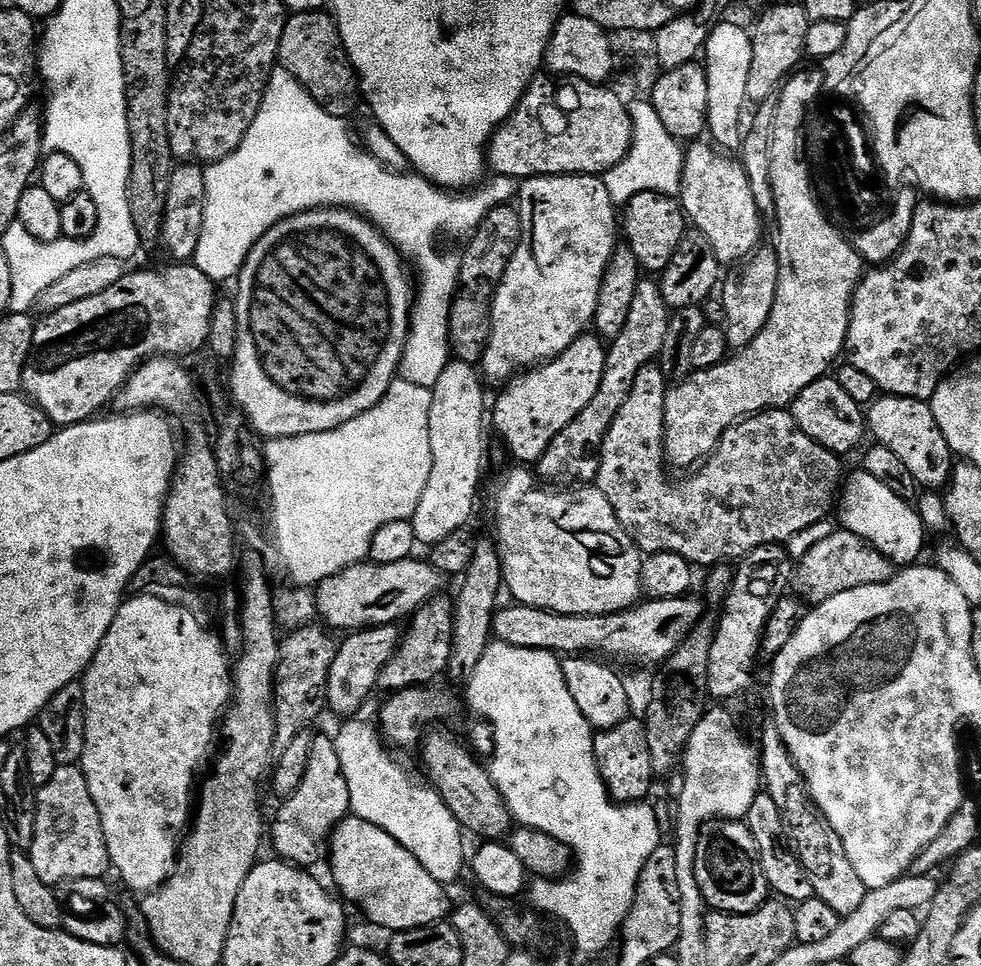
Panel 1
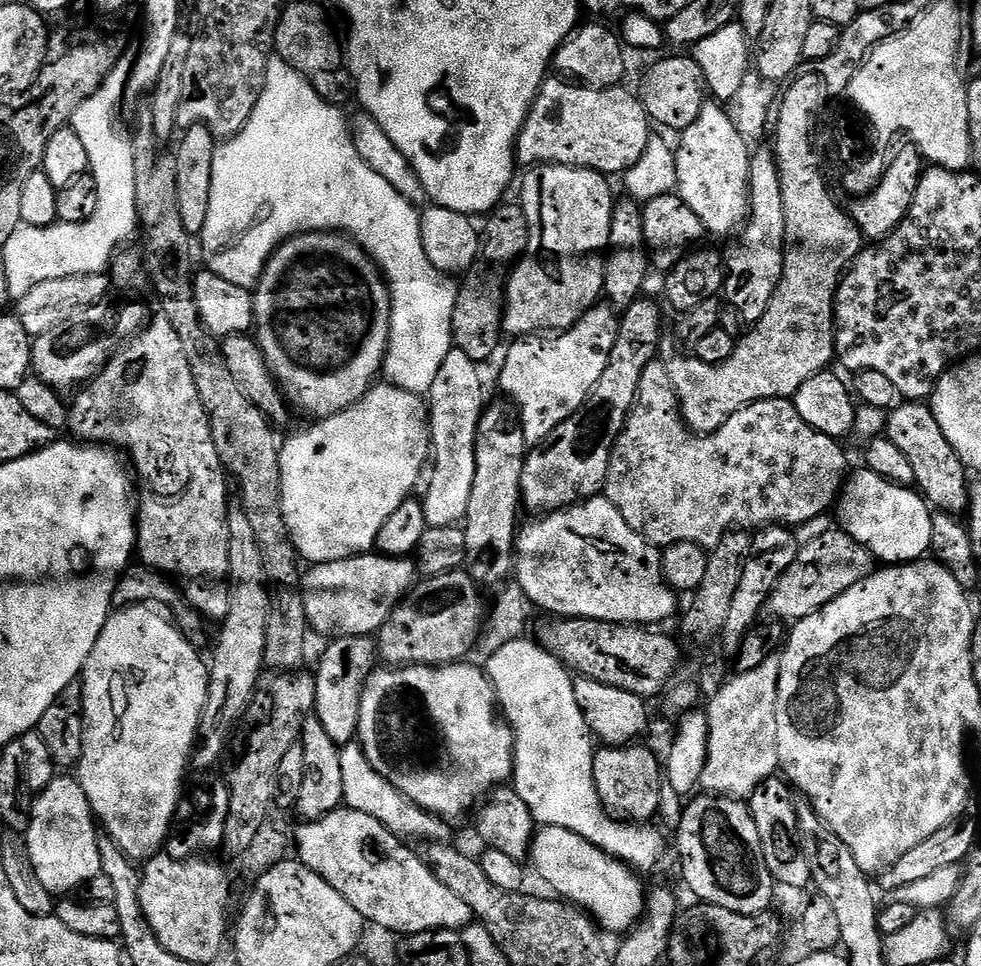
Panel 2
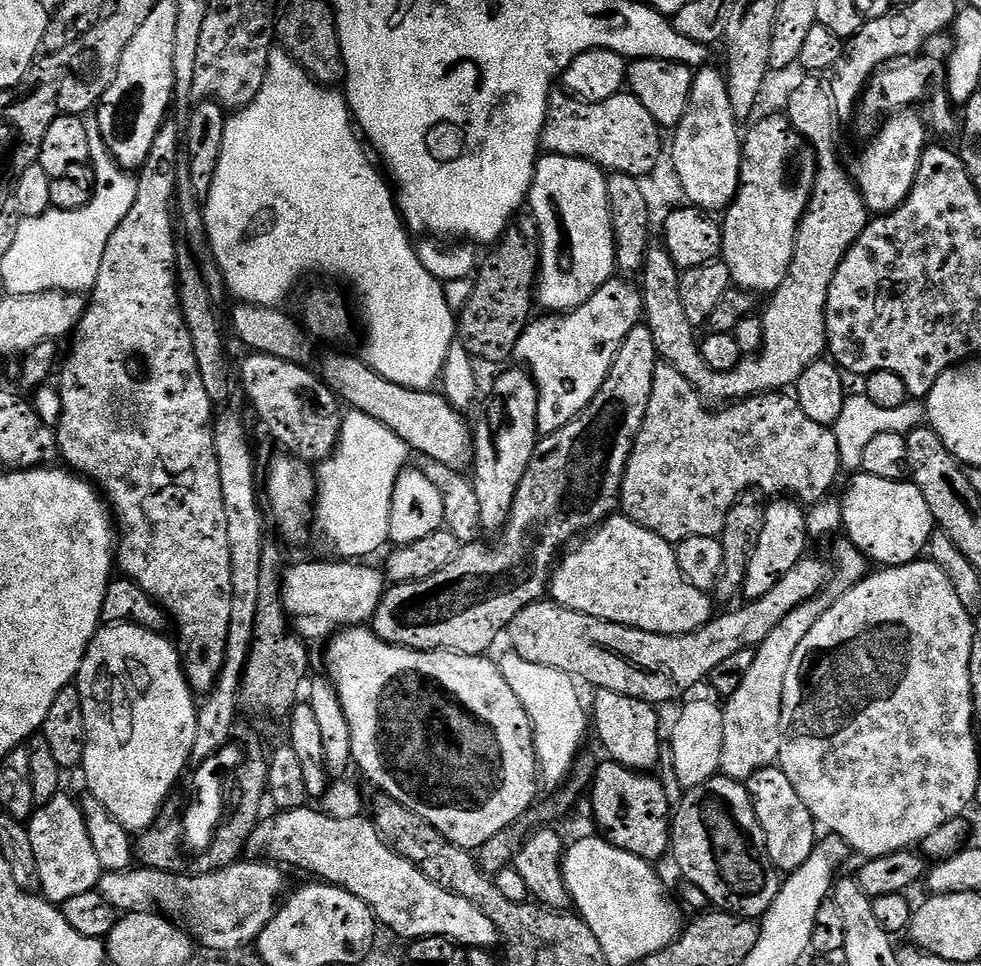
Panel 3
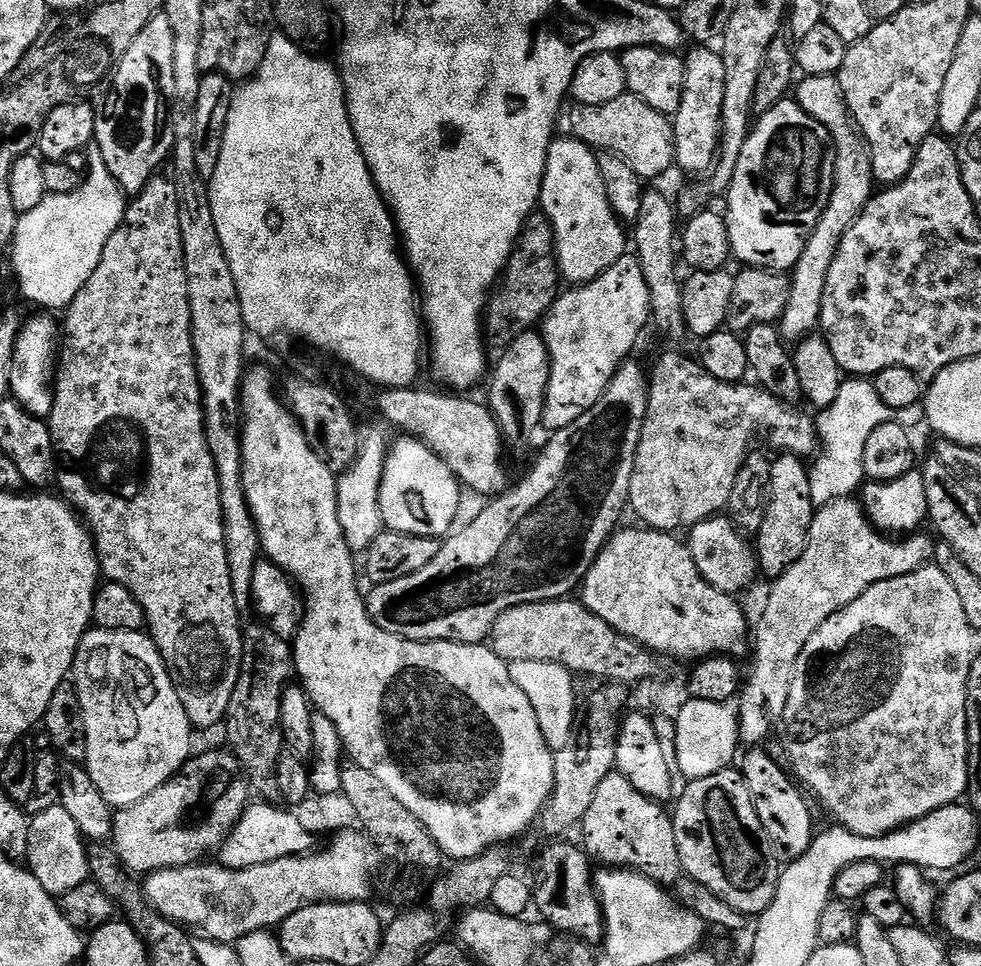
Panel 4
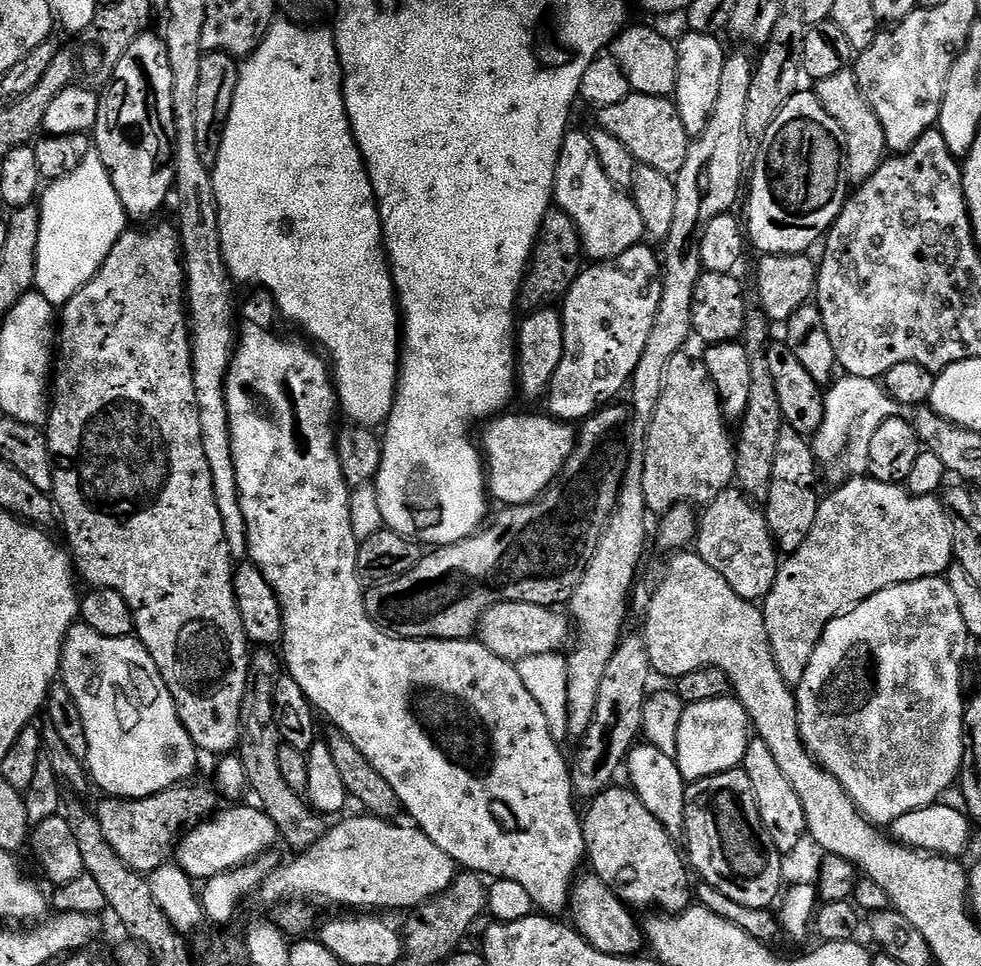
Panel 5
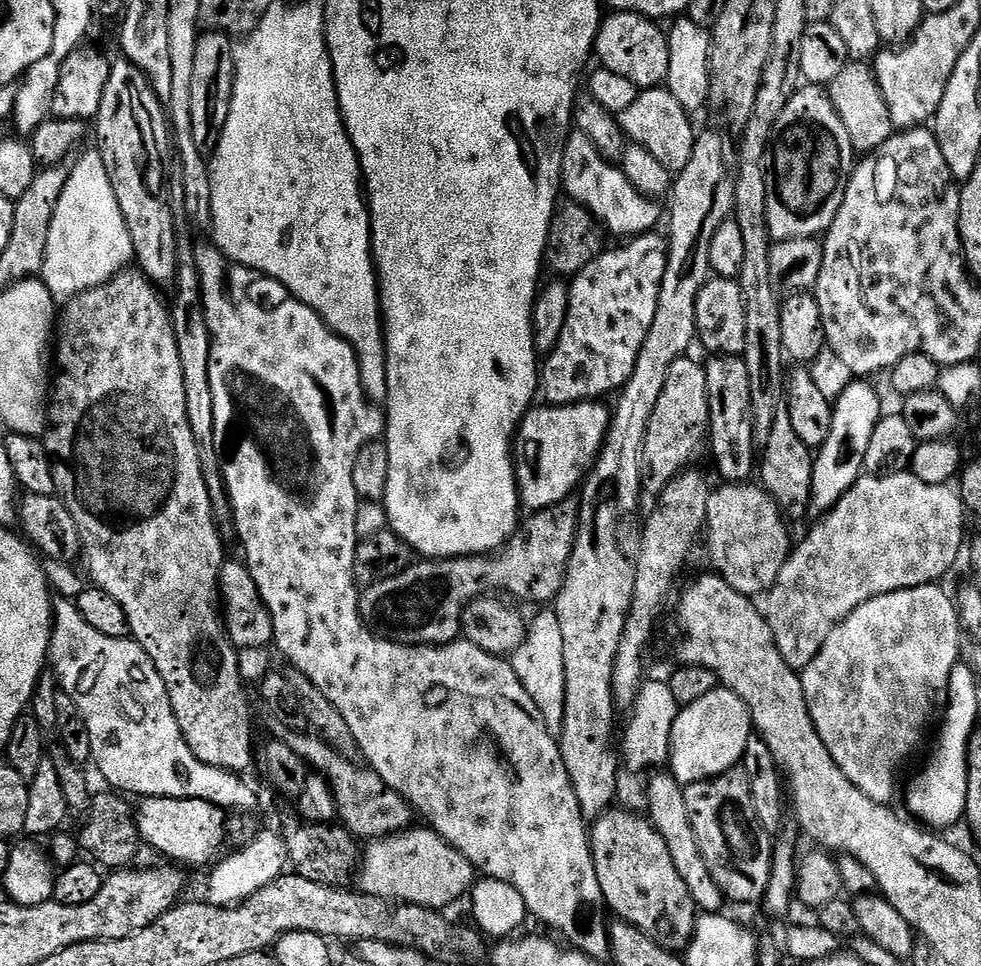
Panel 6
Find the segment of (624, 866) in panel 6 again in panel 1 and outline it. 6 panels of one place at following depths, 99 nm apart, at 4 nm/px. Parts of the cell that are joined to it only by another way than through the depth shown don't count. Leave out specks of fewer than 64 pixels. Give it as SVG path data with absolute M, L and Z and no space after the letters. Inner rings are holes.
M629 718L613 728L605 728L595 733L594 758L602 774L602 782L608 787L608 795L618 804L639 804L649 799L652 780L656 776L650 762L650 742L648 725L643 719Z

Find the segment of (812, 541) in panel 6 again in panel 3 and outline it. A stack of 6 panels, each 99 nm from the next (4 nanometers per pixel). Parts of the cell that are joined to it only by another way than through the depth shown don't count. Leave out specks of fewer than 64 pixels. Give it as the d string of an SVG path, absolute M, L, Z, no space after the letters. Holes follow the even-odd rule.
M841 538L837 542L832 556L831 559L834 561L834 564L834 559L836 559L836 564L840 567L840 573L837 576L835 573L831 577L826 589L827 594L816 596L812 600L807 600L802 606L790 610L790 614L786 614L786 618L782 618L782 622L778 622L778 626L774 626L774 630L770 630L770 638L766 638L761 642L760 647L756 649L756 657L753 664L750 665L749 672L746 673L746 678L742 681L742 686L738 686L738 690L734 690L734 694L727 697L726 703L723 705L724 721L722 722L722 748L719 771L723 775L730 777L731 780L746 782L758 770L775 765L779 761L780 743L782 742L782 734L780 733L782 686L786 686L786 670L790 667L790 658L794 658L794 650L798 650L802 638L806 638L806 634L810 634L810 626L814 626L814 622L818 622L818 618L822 618L825 610L832 605L833 598L839 596L841 592L848 592L858 581L869 575L870 561L868 557L857 550L851 540Z

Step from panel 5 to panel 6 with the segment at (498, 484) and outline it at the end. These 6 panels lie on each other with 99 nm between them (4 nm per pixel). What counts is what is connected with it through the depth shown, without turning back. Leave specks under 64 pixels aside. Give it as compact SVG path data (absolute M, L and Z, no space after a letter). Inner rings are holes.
M600 400L543 407L528 409L519 426L518 443L514 448L516 488L520 491L521 505L529 513L553 508L583 485L596 465L612 421L612 408Z

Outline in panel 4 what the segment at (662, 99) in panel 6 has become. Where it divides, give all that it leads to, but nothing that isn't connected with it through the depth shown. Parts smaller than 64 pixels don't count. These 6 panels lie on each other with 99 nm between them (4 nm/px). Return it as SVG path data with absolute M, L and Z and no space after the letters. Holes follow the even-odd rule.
M625 94L602 106L586 106L569 99L560 107L556 127L561 137L582 142L597 153L609 152L622 158L622 162L626 162L626 166L630 166L630 170L634 170L634 174L638 174L645 182L673 171L676 143L672 133L672 120L658 114L654 106L646 106L646 102L642 102L642 98L637 96Z

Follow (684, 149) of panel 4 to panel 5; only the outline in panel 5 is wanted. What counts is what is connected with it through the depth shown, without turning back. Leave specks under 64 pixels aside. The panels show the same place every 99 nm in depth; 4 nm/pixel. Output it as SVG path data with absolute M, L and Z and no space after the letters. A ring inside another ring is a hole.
M691 30L676 44L678 58L678 74L676 75L676 91L674 99L678 118L682 118L682 126L686 126L689 138L702 135L706 130L706 122L710 122L710 114L714 110L714 102L718 99L718 89L722 78L722 66L726 59L726 51L720 45L719 35L711 36Z

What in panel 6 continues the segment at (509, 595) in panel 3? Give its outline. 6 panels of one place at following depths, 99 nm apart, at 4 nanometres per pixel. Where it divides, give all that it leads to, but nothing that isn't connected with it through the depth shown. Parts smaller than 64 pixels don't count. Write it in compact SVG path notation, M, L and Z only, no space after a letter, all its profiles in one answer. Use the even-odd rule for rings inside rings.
M569 498L553 508L544 508L533 512L523 521L522 530L517 531L511 541L503 548L483 556L455 556L452 560L421 559L414 562L397 576L388 576L377 584L369 584L360 593L360 616L364 623L378 636L386 640L394 640L397 644L413 646L435 646L450 644L461 635L460 623L462 614L471 600L485 594L500 594L505 588L512 596L520 600L529 600L535 606L544 606L555 601L562 590L568 563L574 550L574 542L578 534L580 521L580 505Z

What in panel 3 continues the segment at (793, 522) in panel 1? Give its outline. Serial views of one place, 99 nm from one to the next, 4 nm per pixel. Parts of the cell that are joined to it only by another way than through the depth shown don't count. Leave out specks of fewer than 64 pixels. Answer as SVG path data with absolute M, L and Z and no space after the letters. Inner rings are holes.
M663 362L657 363L654 370L654 386L650 390L650 406L646 406L646 418L642 422L642 430L638 430L638 438L632 447L632 453L628 459L628 465L622 478L622 490L620 491L620 508L623 515L628 516L638 526L658 534L663 540L679 542L686 538L702 538L703 536L719 537L726 526L726 514L736 504L736 501L745 495L747 488L757 484L764 492L769 492L769 497L776 498L781 494L794 494L795 499L805 506L819 504L829 495L828 492L835 484L838 474L841 475L840 455L838 454L838 442L835 431L827 424L814 422L814 418L808 417L806 410L796 401L795 395L785 394L783 391L765 392L762 396L750 396L747 400L729 403L719 410L713 410L696 393L696 388L689 380L682 378L674 366Z

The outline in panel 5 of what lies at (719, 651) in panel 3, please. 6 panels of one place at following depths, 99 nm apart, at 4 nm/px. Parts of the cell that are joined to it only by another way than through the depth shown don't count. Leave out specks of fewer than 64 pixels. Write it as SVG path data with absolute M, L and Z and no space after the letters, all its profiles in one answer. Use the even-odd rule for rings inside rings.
M502 602L490 606L486 614L482 614L478 639L490 654L498 654L498 658L509 660L517 665L521 660L534 658L534 654L563 653L564 643L569 643L574 628L567 615L559 616L555 607L547 608L530 602Z

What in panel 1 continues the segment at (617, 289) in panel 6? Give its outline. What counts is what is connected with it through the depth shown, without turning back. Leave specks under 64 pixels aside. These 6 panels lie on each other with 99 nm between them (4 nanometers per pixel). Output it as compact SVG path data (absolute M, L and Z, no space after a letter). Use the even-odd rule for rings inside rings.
M595 334L579 336L570 347L553 360L525 371L508 381L504 392L490 408L490 424L496 427L516 462L524 466L539 465L542 454L590 406L590 398L602 386L602 370L606 366L608 350L605 341Z

